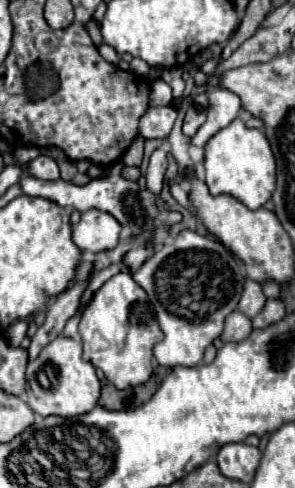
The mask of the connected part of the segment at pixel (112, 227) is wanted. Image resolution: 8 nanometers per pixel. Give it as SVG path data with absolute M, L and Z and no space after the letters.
M88 209L72 227L72 239L84 253L114 249L120 237L120 223L100 209Z

